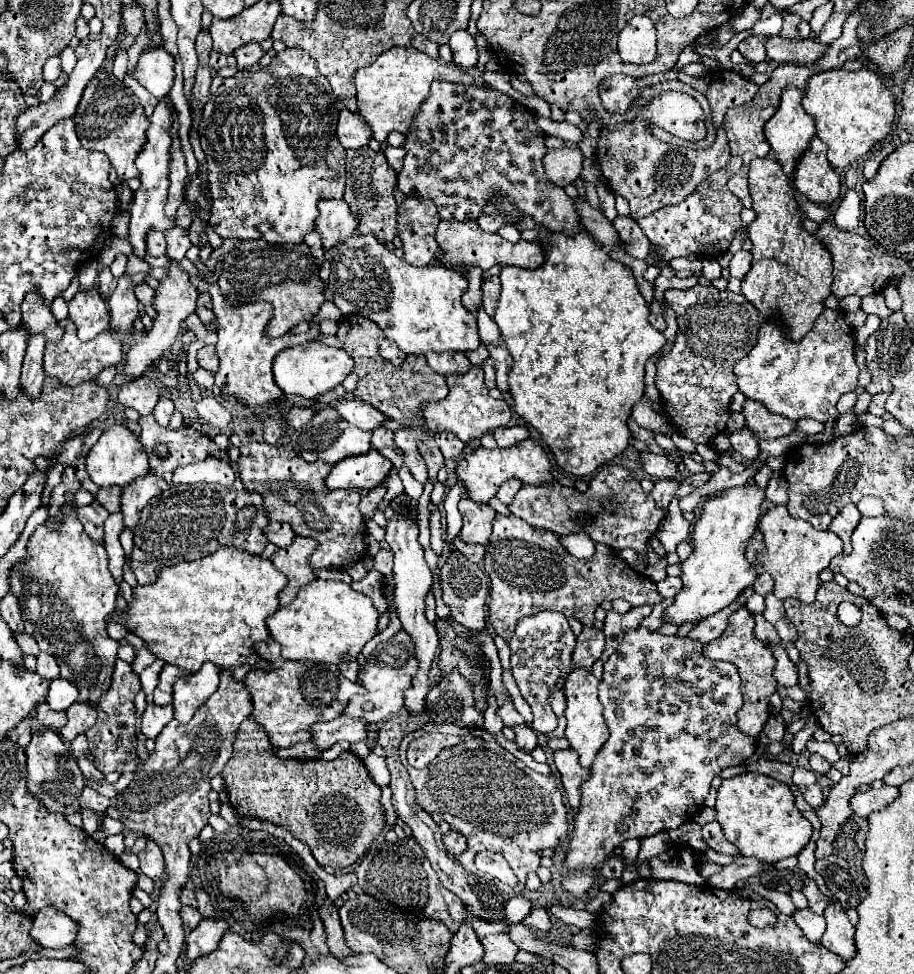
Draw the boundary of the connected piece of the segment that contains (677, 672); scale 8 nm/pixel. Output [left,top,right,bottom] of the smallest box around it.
[561,627,755,899]

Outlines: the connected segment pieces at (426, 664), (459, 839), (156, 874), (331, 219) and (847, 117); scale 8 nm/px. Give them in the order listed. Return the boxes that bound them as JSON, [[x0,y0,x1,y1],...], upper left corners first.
[[385,501,439,715],[443,831,467,855],[137,841,165,881],[315,199,357,249],[803,69,895,169]]

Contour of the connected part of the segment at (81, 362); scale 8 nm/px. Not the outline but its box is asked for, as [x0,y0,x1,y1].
[43,319,123,387]

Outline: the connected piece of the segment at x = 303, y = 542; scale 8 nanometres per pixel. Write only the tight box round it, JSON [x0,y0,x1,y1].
[271,537,317,607]

